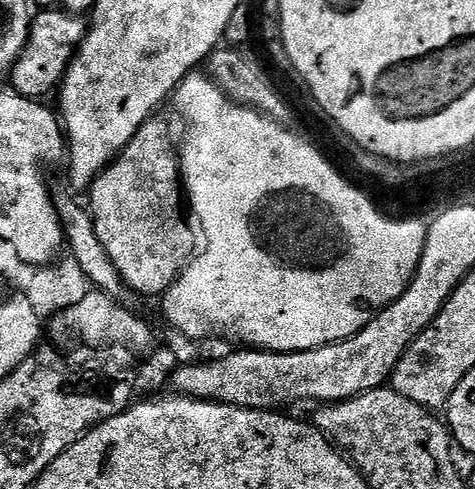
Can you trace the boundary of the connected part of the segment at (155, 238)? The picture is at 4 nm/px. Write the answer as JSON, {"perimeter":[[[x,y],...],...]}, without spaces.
{"perimeter":[[[157,119],[146,120],[113,163],[97,175],[87,192],[95,234],[99,234],[103,250],[107,250],[127,286],[142,298],[160,297],[177,281],[191,256],[185,248],[193,244],[193,232],[185,221],[187,212],[183,207],[175,136],[173,140],[168,126]]]}

